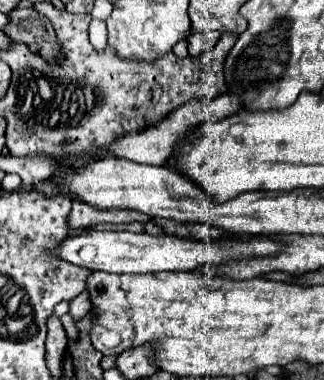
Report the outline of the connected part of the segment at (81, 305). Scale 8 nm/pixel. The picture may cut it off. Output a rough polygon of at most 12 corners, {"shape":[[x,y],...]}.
{"shape":[[88,290],[70,302],[70,314],[80,320],[92,302]]}

